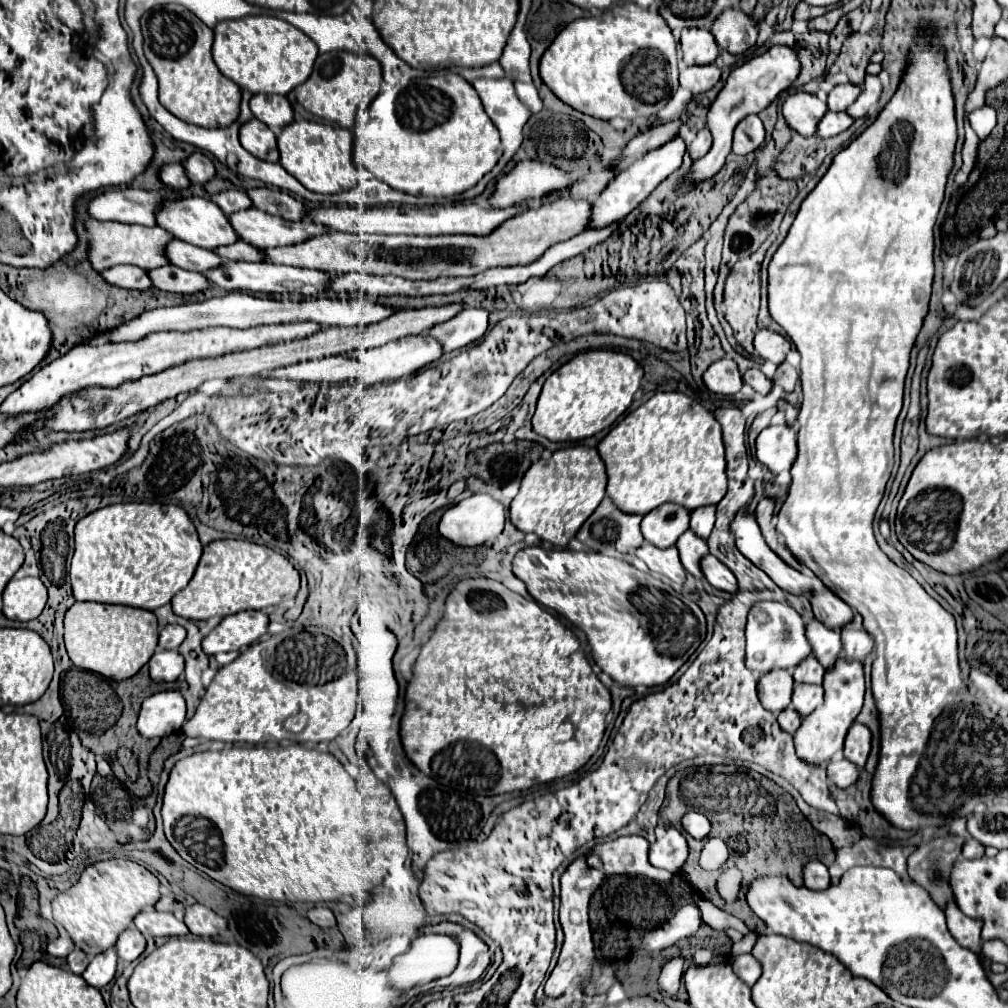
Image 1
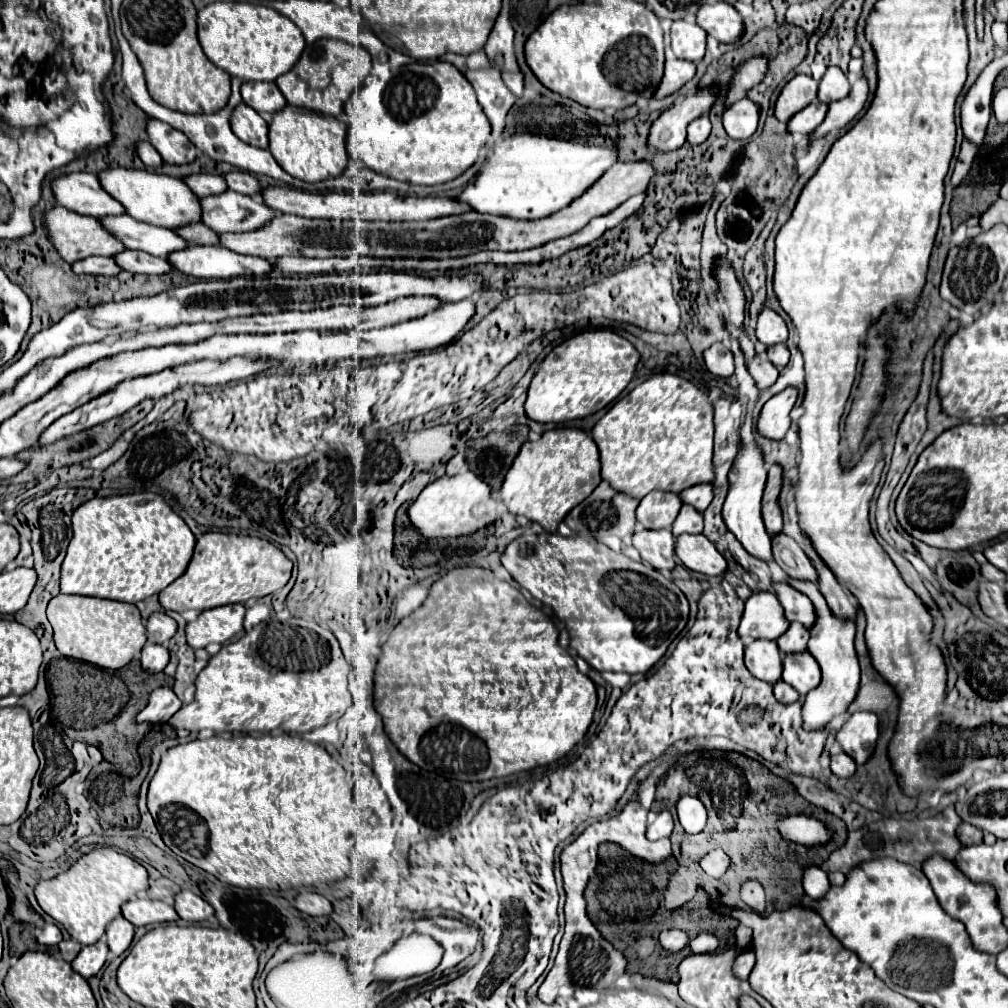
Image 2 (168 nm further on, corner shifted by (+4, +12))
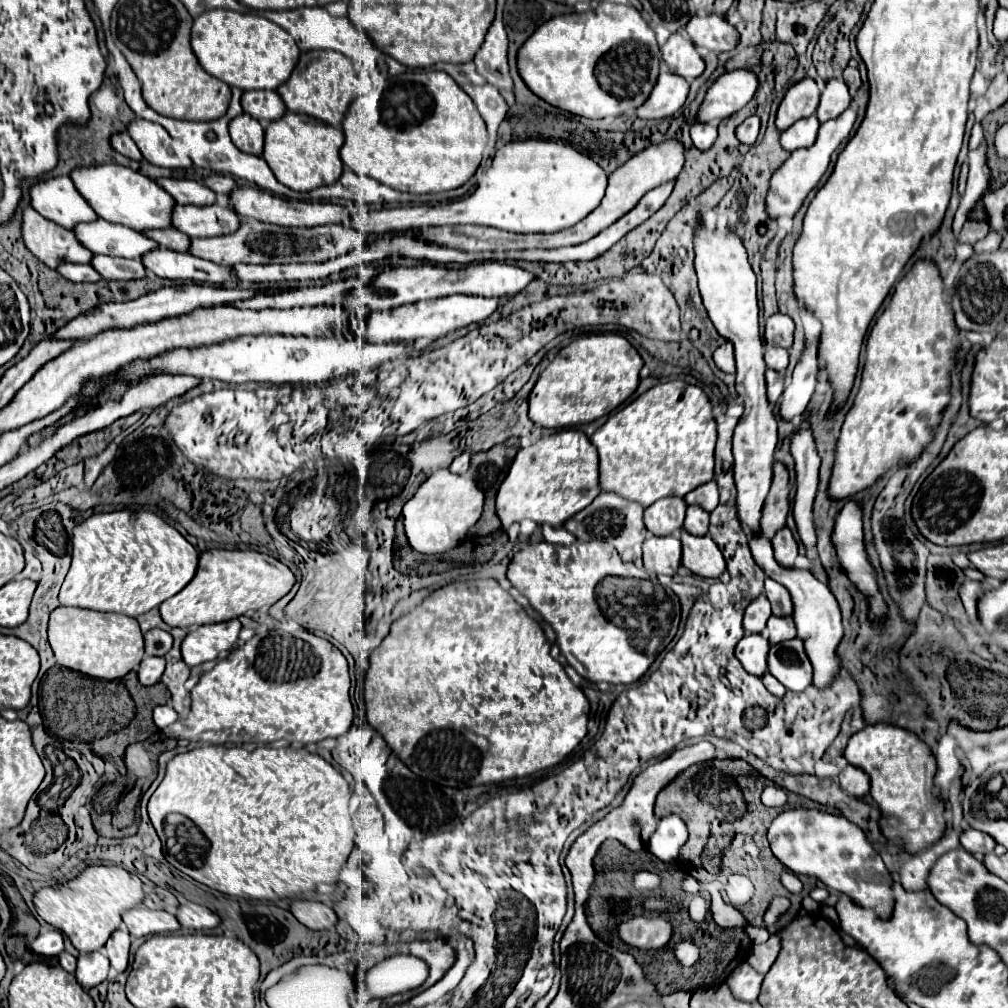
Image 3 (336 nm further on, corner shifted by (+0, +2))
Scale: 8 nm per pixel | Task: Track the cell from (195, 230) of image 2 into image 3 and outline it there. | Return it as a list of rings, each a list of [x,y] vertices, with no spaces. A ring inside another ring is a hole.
[[[161,229],[161,231],[145,231],[147,237],[155,239],[163,249],[173,249],[173,251],[189,251],[189,243],[191,239],[187,235],[181,235],[181,231],[177,229]]]

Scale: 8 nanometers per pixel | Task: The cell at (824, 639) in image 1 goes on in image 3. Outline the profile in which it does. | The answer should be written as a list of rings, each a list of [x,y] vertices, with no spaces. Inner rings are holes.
[[[765,579],[765,595],[773,605],[773,615],[793,615],[793,603],[789,603],[789,591],[775,583],[773,579]]]

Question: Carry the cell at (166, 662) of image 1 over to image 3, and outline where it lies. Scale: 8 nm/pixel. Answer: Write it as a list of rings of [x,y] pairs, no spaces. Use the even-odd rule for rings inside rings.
[[[145,657],[141,661],[141,667],[137,671],[141,685],[155,685],[165,671],[165,659],[163,657]]]

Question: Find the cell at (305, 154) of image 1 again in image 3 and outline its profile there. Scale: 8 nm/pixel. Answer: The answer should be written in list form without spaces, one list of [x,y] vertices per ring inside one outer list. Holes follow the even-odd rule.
[[[285,113],[281,119],[271,121],[265,129],[263,157],[269,163],[275,177],[293,191],[313,191],[321,185],[335,183],[341,177],[343,163],[339,149],[343,145],[343,131],[325,123],[305,123],[297,113]]]

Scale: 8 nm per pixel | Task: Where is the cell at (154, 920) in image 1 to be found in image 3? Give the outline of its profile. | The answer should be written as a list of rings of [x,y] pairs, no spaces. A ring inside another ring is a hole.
[[[139,907],[125,911],[123,921],[133,937],[173,933],[173,931],[181,929],[175,915],[171,915],[167,911],[151,911],[151,909],[139,909]]]

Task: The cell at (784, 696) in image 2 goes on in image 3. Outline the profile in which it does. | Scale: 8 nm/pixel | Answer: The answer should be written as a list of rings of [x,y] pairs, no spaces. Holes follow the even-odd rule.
[[[765,673],[761,681],[763,681],[763,685],[767,687],[767,691],[773,693],[773,695],[777,695],[779,699],[781,699],[781,695],[785,695],[785,691],[787,691],[787,689],[785,689],[785,687],[783,687],[771,673]]]

